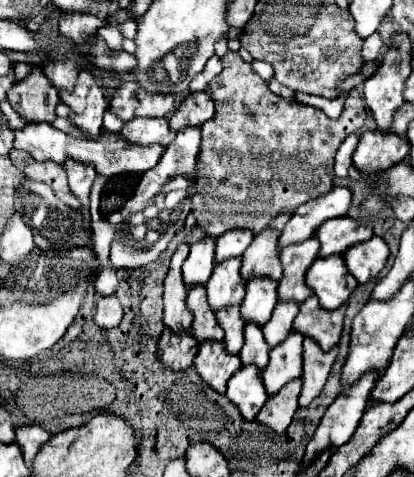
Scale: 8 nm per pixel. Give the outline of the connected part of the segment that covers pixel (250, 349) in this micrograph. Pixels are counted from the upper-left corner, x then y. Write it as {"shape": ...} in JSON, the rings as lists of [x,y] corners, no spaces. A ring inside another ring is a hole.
{"shape":[[[250,322],[246,326],[244,348],[240,350],[242,364],[246,364],[246,366],[248,364],[256,364],[260,370],[264,370],[266,364],[268,364],[268,352],[270,352],[270,346],[264,340],[262,328],[256,322]]]}

